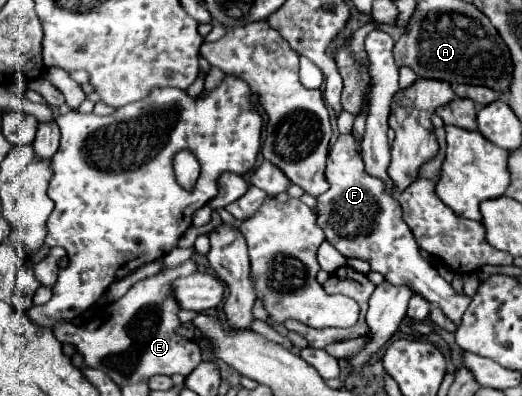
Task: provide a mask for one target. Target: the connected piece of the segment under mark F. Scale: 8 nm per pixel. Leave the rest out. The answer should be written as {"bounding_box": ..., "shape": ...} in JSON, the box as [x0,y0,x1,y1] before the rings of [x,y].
{"bounding_box":[316,134,470,324],"shape":[[[340,134],[336,144],[330,148],[324,176],[330,188],[316,198],[316,222],[324,230],[326,242],[346,258],[366,260],[374,272],[384,276],[386,282],[410,288],[414,294],[420,294],[430,304],[438,306],[454,324],[460,324],[470,298],[458,296],[452,286],[440,278],[436,268],[420,256],[414,234],[402,220],[402,206],[386,190],[384,180],[366,172],[360,142],[352,134]]]}

